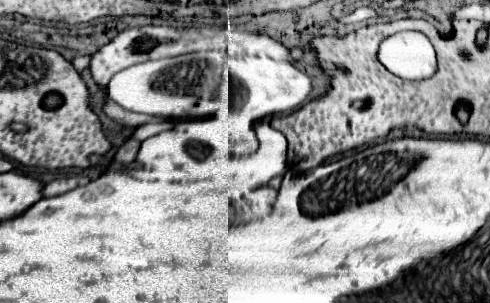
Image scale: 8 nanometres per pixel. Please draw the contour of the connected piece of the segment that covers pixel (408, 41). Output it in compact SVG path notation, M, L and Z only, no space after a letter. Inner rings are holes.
M402 31L386 37L378 49L378 61L394 75L408 81L430 79L438 71L436 51L426 35Z

